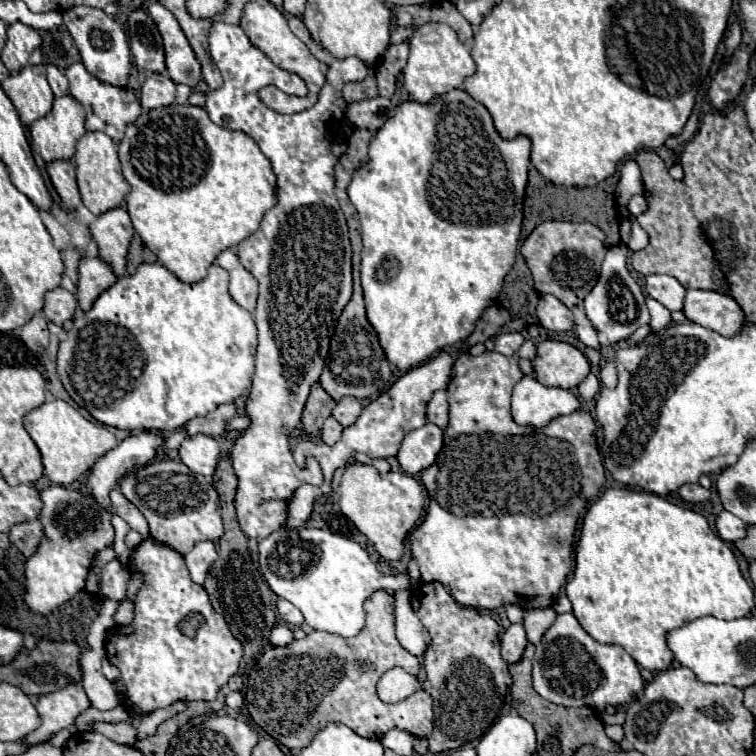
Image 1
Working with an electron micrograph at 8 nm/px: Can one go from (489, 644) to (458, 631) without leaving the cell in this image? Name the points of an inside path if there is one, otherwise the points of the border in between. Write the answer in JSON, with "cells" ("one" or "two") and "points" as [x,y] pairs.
{"cells":"one","points":[[468,633]]}

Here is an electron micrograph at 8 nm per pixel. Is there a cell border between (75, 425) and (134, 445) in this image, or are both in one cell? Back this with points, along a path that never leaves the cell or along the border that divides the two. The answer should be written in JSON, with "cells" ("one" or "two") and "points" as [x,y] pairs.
{"cells":"two","points":[[86,476],[93,469],[97,460],[109,452],[109,450],[116,448],[120,442]]}

